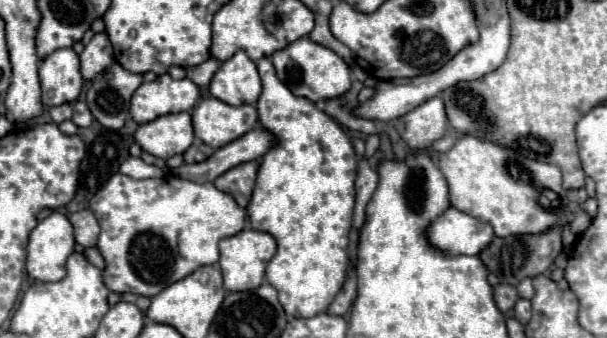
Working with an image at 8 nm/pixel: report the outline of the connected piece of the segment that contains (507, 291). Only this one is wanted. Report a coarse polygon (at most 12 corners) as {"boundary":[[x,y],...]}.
{"boundary":[[494,287],[494,301],[502,313],[518,301],[516,287]]}

